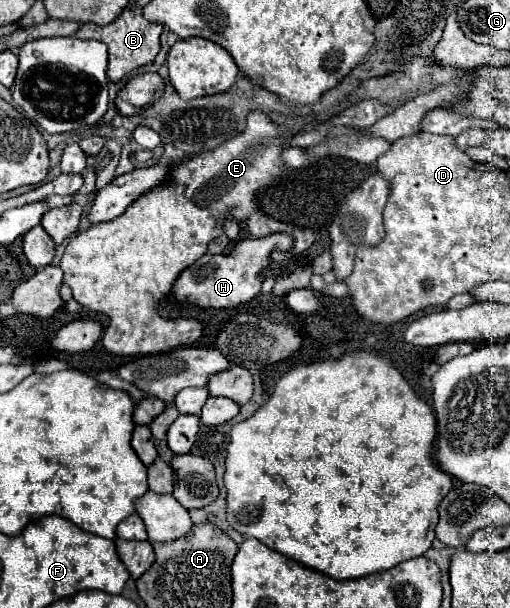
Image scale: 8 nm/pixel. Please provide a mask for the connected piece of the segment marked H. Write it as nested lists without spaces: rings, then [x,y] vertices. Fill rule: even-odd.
[[[275,233],[265,238],[247,238],[237,242],[233,254],[205,254],[193,266],[185,268],[173,284],[173,298],[177,302],[195,304],[201,308],[235,308],[249,302],[261,290],[259,272],[269,266],[269,254],[273,250],[289,252],[293,248],[293,238],[286,233]]]

